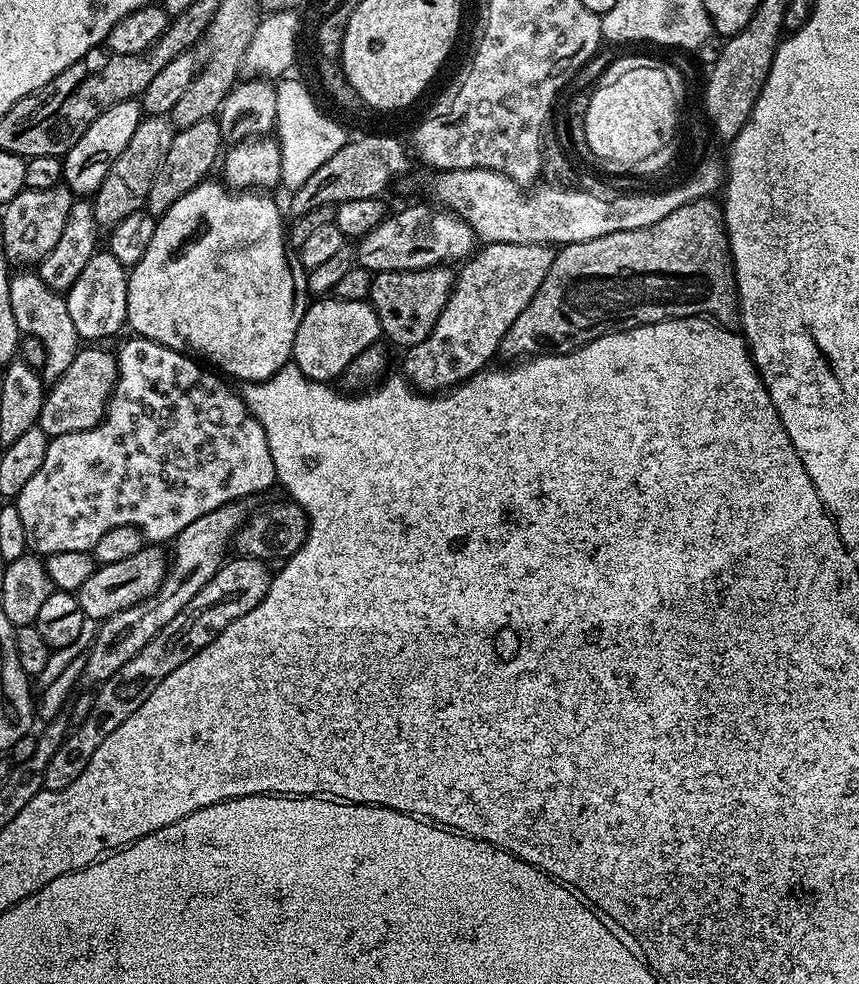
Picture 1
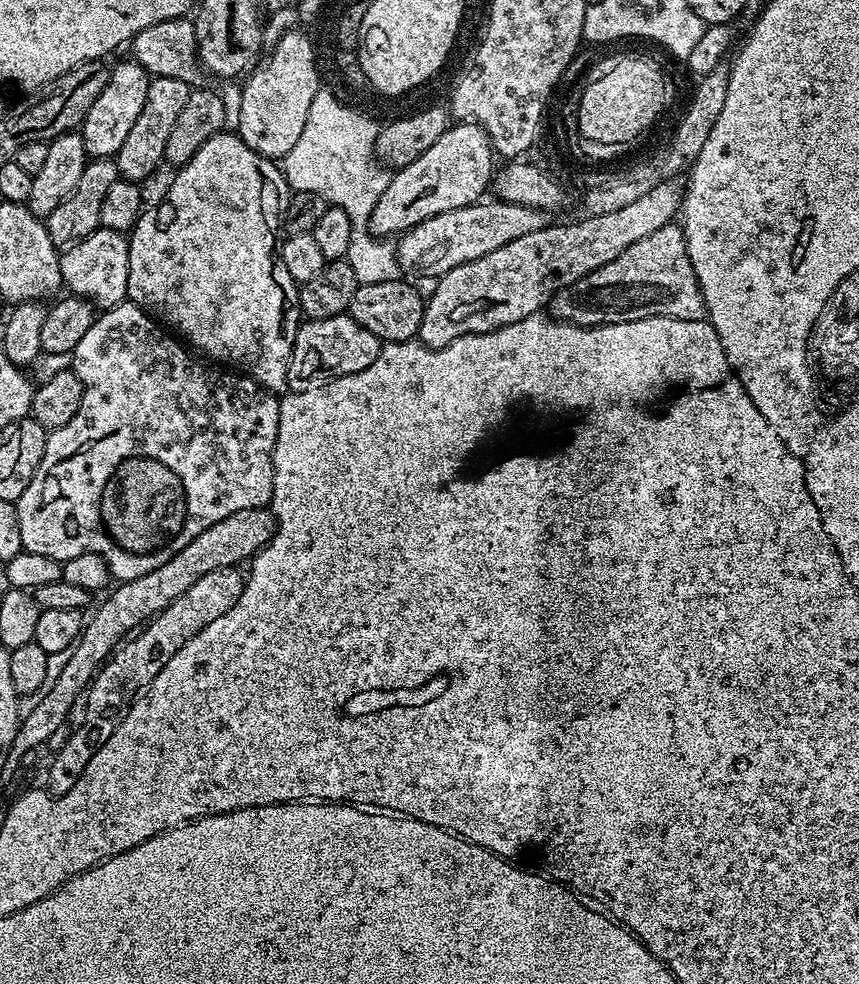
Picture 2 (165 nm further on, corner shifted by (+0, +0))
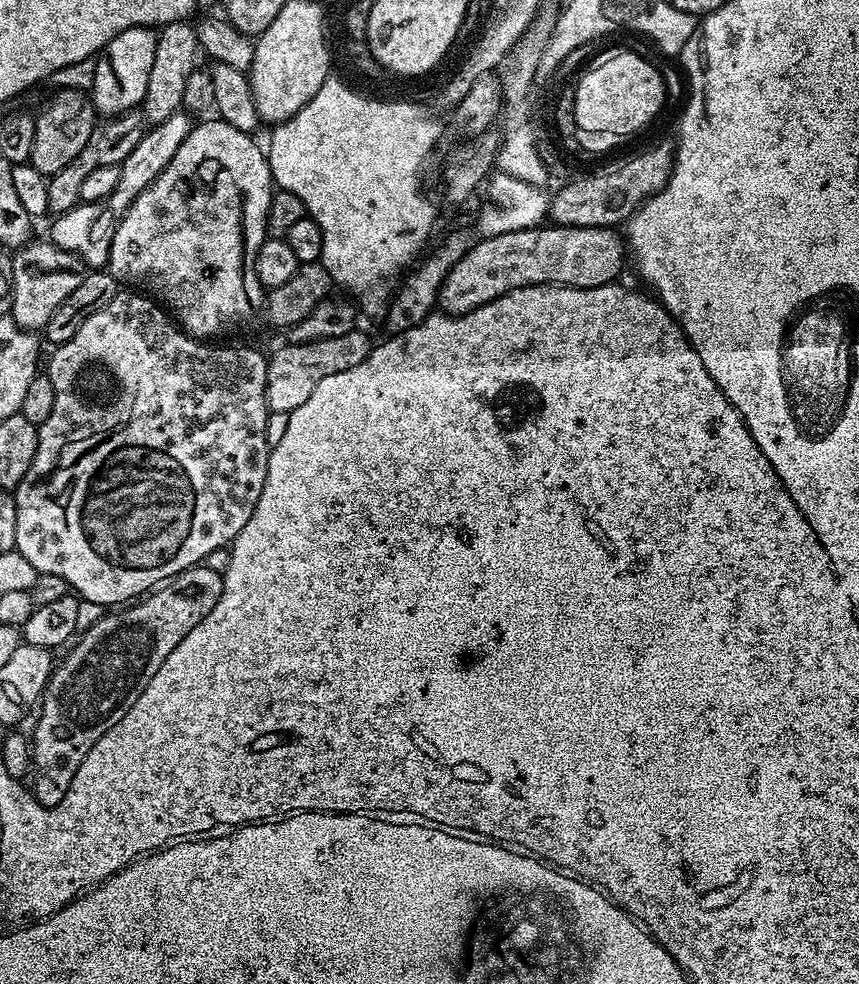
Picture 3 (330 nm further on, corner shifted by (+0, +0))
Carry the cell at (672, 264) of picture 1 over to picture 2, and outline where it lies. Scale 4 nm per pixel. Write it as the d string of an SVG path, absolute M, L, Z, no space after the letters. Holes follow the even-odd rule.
M676 222L662 226L662 230L654 230L654 234L646 234L642 242L634 242L634 246L626 246L626 250L622 250L622 254L618 254L614 262L606 262L606 266L598 266L598 270L586 274L568 288L558 290L558 294L550 301L550 312L555 319L564 320L567 324L577 324L583 328L634 322L638 318L655 316L703 320L708 314L702 298L702 290L698 286L698 278L694 274L694 266L690 262L690 254L686 250L683 227Z

